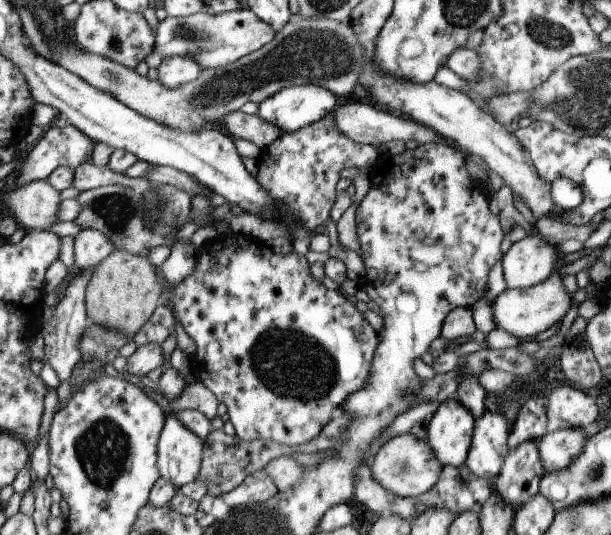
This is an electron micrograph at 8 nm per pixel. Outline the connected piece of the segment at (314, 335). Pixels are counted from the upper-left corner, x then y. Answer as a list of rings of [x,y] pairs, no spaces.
[[[234,232],[230,236],[218,239],[215,243],[199,248],[197,258],[196,268],[186,280],[182,280],[176,286],[170,286],[168,281],[164,281],[164,290],[162,290],[160,300],[160,304],[172,304],[178,322],[182,324],[182,328],[196,344],[192,360],[197,379],[212,390],[219,402],[226,404],[235,434],[244,442],[262,439],[280,442],[286,446],[300,446],[300,444],[310,442],[339,413],[344,400],[352,392],[358,392],[366,386],[368,376],[370,376],[372,358],[374,358],[374,352],[378,346],[378,332],[374,331],[364,314],[359,313],[355,304],[350,302],[344,294],[340,293],[338,289],[328,289],[322,282],[318,282],[310,272],[310,263],[306,257],[300,256],[294,251],[288,254],[276,254],[265,243],[259,243],[247,235]]]

